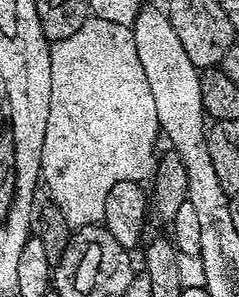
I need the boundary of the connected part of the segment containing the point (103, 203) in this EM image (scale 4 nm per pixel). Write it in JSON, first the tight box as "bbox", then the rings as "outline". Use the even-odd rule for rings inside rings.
{"bbox":[41,19,159,228],"outline":[[[89,19],[67,40],[59,40],[49,47],[51,52],[51,116],[47,120],[47,136],[43,136],[43,164],[41,165],[41,182],[49,189],[51,202],[63,212],[67,224],[76,228],[79,226],[96,226],[104,223],[107,212],[107,192],[120,182],[148,183],[157,171],[157,138],[159,142],[159,127],[155,116],[155,100],[151,97],[151,87],[147,85],[147,76],[143,72],[143,64],[139,64],[139,55],[135,53],[135,36],[130,27],[123,24],[111,24],[111,20]]]}

